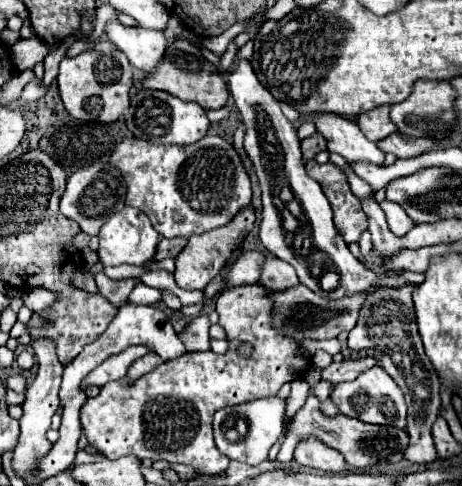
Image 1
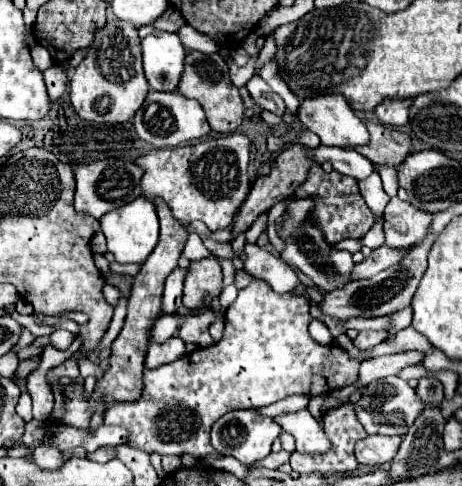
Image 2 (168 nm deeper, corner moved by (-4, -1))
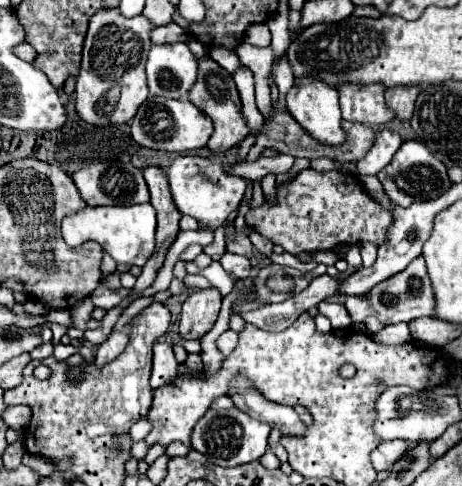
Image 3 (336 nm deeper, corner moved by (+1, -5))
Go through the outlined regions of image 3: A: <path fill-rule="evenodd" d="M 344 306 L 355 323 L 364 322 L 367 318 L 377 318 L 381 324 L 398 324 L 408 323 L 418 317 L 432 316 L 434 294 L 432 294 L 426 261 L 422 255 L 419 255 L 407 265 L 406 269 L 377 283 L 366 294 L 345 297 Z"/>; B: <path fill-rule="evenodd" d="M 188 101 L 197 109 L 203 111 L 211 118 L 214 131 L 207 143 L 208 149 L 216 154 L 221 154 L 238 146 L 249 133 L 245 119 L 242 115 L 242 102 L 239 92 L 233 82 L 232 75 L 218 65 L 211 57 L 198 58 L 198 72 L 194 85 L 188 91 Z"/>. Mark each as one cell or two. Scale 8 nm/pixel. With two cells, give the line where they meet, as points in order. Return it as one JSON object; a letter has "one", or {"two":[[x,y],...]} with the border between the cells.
{"A":"one","B":"one"}

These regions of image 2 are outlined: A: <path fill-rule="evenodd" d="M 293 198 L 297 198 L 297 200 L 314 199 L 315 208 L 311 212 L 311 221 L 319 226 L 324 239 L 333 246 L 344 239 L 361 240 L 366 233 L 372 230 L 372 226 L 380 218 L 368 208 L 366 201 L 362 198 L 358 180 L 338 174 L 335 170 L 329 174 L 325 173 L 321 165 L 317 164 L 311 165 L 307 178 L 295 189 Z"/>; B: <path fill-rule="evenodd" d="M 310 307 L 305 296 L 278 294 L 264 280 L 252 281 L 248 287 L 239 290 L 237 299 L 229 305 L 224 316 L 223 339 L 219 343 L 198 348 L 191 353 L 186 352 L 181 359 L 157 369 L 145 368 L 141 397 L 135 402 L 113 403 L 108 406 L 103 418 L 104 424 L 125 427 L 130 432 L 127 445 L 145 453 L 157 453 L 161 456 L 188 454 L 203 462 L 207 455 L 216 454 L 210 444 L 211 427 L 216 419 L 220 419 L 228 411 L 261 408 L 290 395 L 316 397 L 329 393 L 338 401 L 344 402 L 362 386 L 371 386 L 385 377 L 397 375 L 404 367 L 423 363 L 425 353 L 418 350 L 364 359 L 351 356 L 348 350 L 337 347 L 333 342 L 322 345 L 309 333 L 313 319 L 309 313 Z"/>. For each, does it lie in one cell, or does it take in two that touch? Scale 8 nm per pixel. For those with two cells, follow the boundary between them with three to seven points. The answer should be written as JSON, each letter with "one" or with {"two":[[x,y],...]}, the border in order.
{"A":"one","B":{"two":[[365,359],[359,365],[356,381],[338,388],[331,394]]}}

